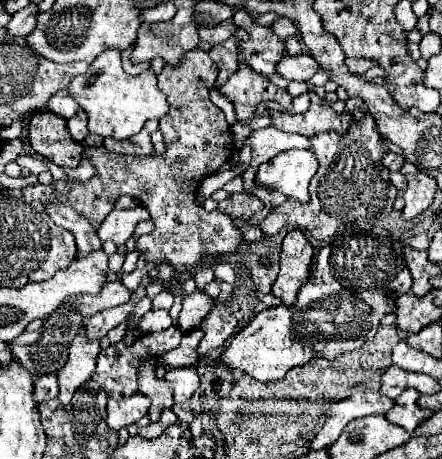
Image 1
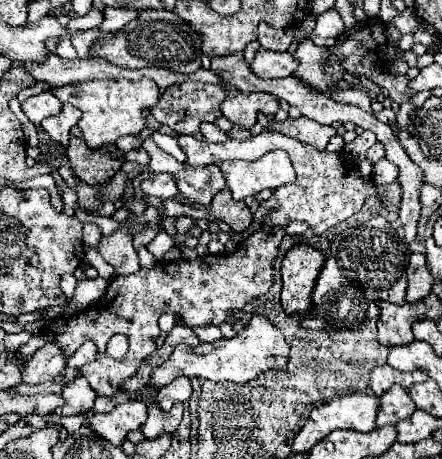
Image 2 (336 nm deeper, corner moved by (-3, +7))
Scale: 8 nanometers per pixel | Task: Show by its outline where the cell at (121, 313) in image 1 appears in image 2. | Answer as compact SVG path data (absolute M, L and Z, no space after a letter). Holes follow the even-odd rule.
M46 344L34 352L34 356L24 364L22 382L24 384L44 384L52 382L66 368L66 358L62 350L54 344Z

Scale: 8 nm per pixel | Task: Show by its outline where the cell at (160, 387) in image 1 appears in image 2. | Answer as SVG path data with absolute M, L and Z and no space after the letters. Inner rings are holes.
M154 402L148 404L148 418L142 424L142 434L148 440L156 440L160 434L174 434L180 426L182 420L182 412L180 408L174 408L172 412L158 412L158 408L154 408Z

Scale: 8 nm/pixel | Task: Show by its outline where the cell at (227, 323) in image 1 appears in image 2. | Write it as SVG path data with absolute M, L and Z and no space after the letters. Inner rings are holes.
M264 226L258 232L254 232L248 240L240 242L240 248L236 252L226 252L226 254L206 254L206 256L198 256L196 260L174 260L174 262L156 262L152 268L140 268L136 274L130 276L114 276L108 282L108 288L104 292L104 296L90 308L80 310L78 314L72 316L58 316L48 324L48 332L46 328L40 332L46 336L46 342L58 344L62 348L62 354L66 358L72 358L72 354L78 350L78 346L84 344L84 340L94 340L97 346L97 358L93 363L84 365L80 373L86 378L90 387L96 394L104 396L112 396L118 392L120 384L134 376L138 372L138 366L142 360L146 360L154 350L156 350L156 338L160 336L160 328L158 328L158 318L164 312L172 312L176 316L180 316L190 328L194 326L220 326L222 322L226 322L228 318L232 318L232 314L240 312L252 298L258 298L262 294L266 294L272 286L272 264L278 256L278 246L282 242L282 238L286 236L286 226ZM114 334L124 334L128 336L128 354L122 360L114 360L106 354L108 340Z

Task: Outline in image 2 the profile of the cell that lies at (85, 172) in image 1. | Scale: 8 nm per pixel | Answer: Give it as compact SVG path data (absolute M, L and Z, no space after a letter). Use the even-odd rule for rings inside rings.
M126 136L126 138L120 138L118 142L116 142L116 146L122 150L122 152L130 152L130 150L134 150L134 148L140 148L142 146L142 138L138 138L138 136Z

